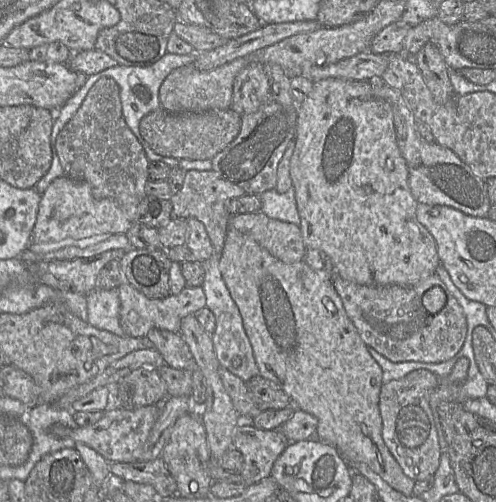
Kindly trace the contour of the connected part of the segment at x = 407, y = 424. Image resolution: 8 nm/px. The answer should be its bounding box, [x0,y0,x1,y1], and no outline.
[379,357,469,481]

